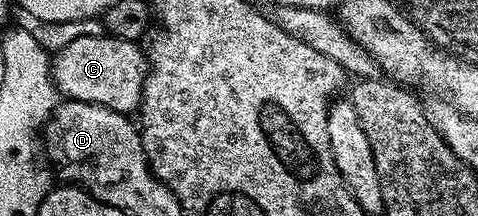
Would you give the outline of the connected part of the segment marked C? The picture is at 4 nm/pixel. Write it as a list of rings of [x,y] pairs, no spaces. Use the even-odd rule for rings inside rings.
[[[85,36],[71,40],[65,48],[54,51],[51,59],[51,78],[64,99],[73,102],[88,102],[109,108],[118,114],[134,115],[143,101],[143,85],[148,76],[147,56],[138,41],[108,36]]]

